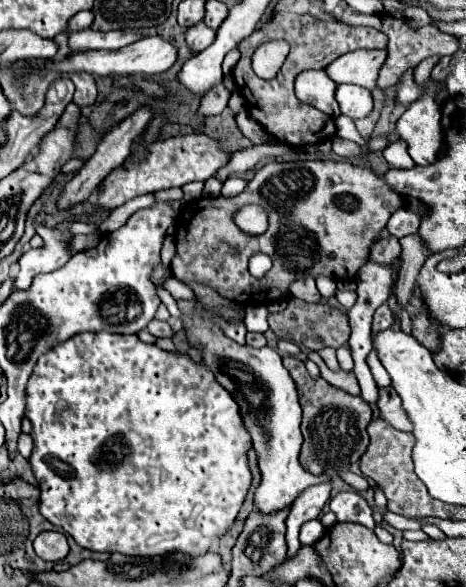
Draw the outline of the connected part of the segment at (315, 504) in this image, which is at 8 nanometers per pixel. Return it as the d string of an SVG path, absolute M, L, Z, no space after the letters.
M319 483L319 485L313 485L313 487L307 487L299 499L295 499L293 507L291 507L291 513L287 517L287 555L293 557L299 549L299 529L305 521L309 519L317 519L321 515L321 509L323 505L329 501L329 491L331 491L331 485L329 483Z

